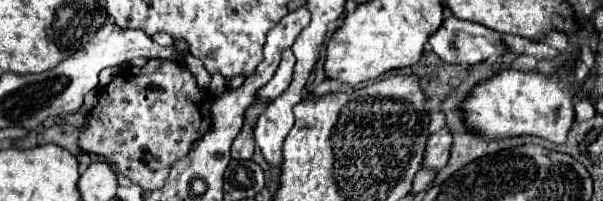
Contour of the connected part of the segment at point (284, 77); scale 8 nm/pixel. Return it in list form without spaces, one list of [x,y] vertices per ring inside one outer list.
[[[289,49],[289,51],[283,53],[281,65],[279,65],[279,69],[275,71],[273,79],[271,79],[265,87],[259,89],[259,93],[257,93],[257,103],[279,97],[279,95],[289,87],[289,83],[291,83],[291,79],[293,79],[293,67],[295,67],[295,55],[293,55],[293,51]]]

